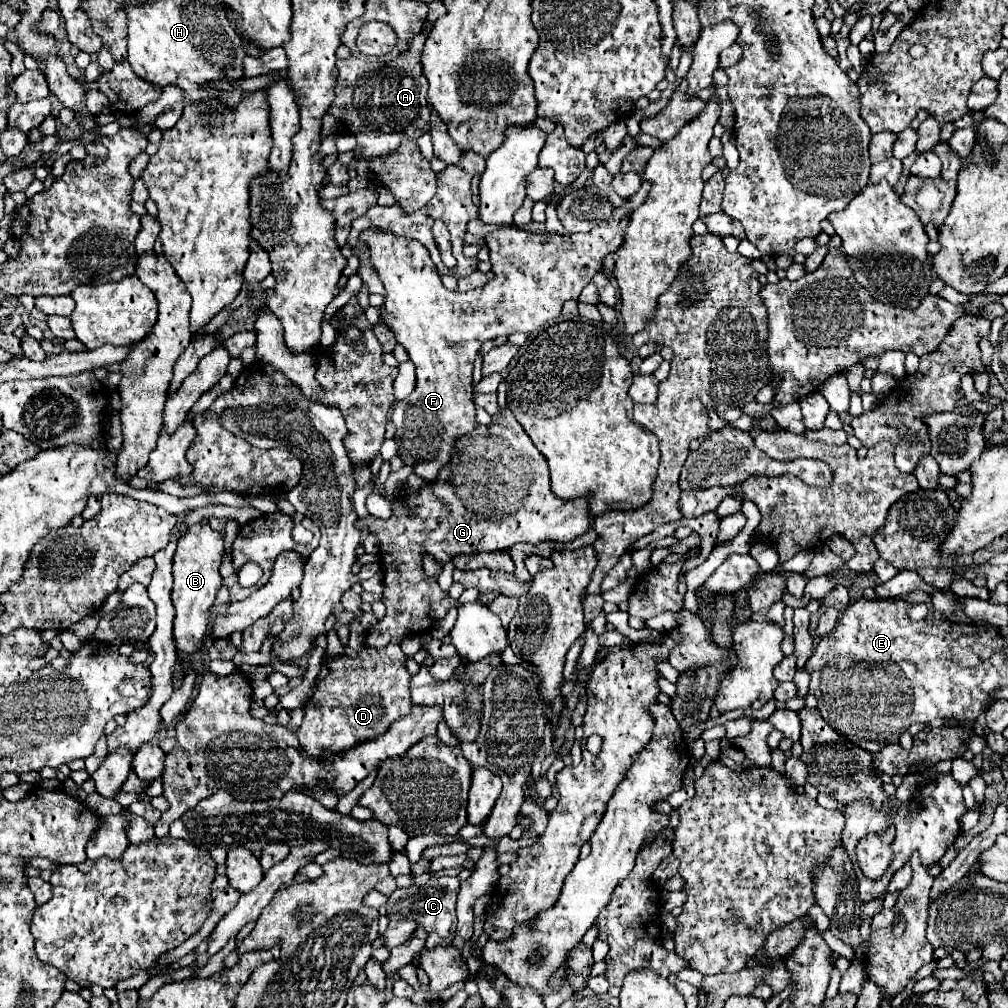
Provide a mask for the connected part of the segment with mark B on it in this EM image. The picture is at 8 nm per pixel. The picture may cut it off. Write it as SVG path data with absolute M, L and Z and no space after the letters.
M205 520L193 524L177 542L173 558L173 606L175 606L175 644L181 656L189 656L203 646L209 628L209 608L221 588L219 564L223 556L223 536L215 532Z

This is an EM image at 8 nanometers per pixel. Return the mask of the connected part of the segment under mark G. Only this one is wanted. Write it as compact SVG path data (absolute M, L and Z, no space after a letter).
M509 408L499 410L493 416L491 426L477 426L475 430L463 434L453 450L451 460L441 468L435 482L425 484L419 492L399 494L391 502L393 514L389 520L379 520L367 516L357 520L359 530L369 530L379 540L379 558L383 570L383 598L387 606L387 614L367 630L365 644L369 648L385 648L387 644L399 644L405 636L425 634L431 630L435 620L443 618L449 606L457 606L447 592L439 588L435 578L427 578L423 574L423 556L433 556L439 564L449 562L459 554L477 554L477 552L495 552L507 550L517 542L559 542L567 544L577 536L585 534L591 528L591 514L585 498L577 498L575 502L565 502L551 492L549 486L549 470L545 456L537 450L531 438L525 434L521 424L515 420Z

